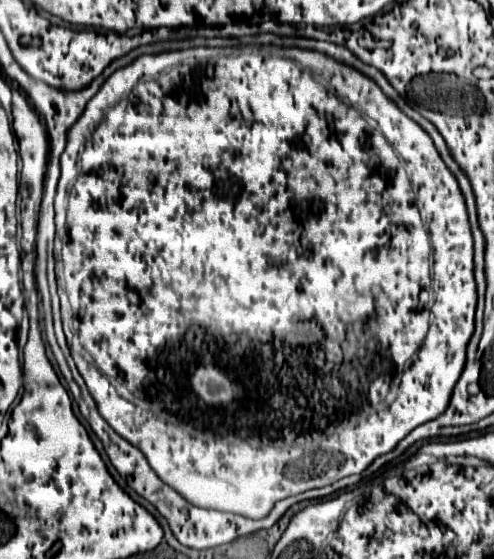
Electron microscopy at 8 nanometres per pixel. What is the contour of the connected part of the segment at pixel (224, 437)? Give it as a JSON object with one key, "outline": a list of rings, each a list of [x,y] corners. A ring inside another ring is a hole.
{"outline":[[[252,45],[252,47],[238,47],[238,49],[234,49],[234,47],[224,47],[224,49],[222,47],[214,47],[214,49],[210,49],[210,47],[194,47],[190,51],[168,51],[168,53],[142,55],[136,61],[132,61],[128,67],[114,71],[106,79],[102,89],[90,99],[90,105],[86,105],[82,117],[74,123],[74,127],[68,133],[68,143],[66,143],[66,151],[60,157],[60,167],[62,167],[62,175],[60,175],[58,193],[56,193],[56,213],[58,213],[58,217],[64,215],[64,221],[58,221],[56,235],[66,239],[66,229],[68,229],[68,239],[66,239],[64,247],[62,247],[62,265],[64,265],[64,277],[66,277],[66,293],[70,295],[70,299],[68,299],[68,307],[62,311],[62,323],[64,323],[64,333],[66,333],[68,345],[70,345],[71,356],[76,361],[76,367],[78,367],[80,375],[86,381],[86,387],[88,387],[92,399],[98,405],[100,415],[108,421],[108,425],[120,437],[124,437],[128,443],[138,447],[146,455],[146,459],[148,459],[150,467],[156,471],[156,475],[164,483],[174,487],[192,505],[204,507],[204,509],[216,509],[216,511],[230,511],[230,513],[244,515],[244,517],[250,517],[250,519],[264,519],[264,517],[268,517],[268,513],[272,511],[272,507],[280,499],[286,499],[286,497],[310,491],[310,489],[326,487],[326,485],[332,485],[332,483],[336,483],[336,481],[340,481],[340,479],[344,479],[348,475],[362,473],[366,467],[372,465],[372,461],[376,457],[386,455],[392,449],[396,449],[398,441],[402,441],[414,427],[418,427],[418,425],[422,425],[426,421],[432,421],[434,417],[440,417],[440,413],[444,413],[448,409],[448,405],[450,405],[450,391],[454,391],[454,385],[458,383],[460,373],[466,367],[466,347],[468,347],[468,341],[472,339],[472,311],[476,311],[474,239],[472,239],[472,229],[470,229],[470,221],[468,221],[466,201],[464,201],[464,195],[462,195],[462,191],[458,187],[456,177],[452,173],[448,173],[448,167],[446,167],[442,157],[440,157],[440,153],[436,151],[430,135],[416,121],[412,121],[406,113],[402,113],[398,109],[398,105],[388,95],[384,95],[384,91],[378,89],[378,85],[374,81],[370,81],[370,77],[366,77],[364,73],[358,73],[358,69],[350,69],[350,65],[334,61],[332,57],[326,57],[320,51],[298,49],[298,47],[278,47],[278,45]],[[268,301],[272,301],[274,313],[266,313],[266,317],[264,317],[262,315],[264,313],[264,305],[270,307]],[[260,315],[262,315],[262,329],[266,329],[266,341],[262,341],[262,333],[258,333]],[[206,363],[212,363],[218,369],[222,369],[226,375],[230,375],[230,379],[236,385],[236,399],[230,405],[226,405],[226,407],[216,407],[216,411],[212,407],[208,407],[206,403],[202,403],[196,397],[196,393],[192,391],[192,387],[190,387],[190,377],[192,377],[194,369],[198,365],[206,365]],[[398,379],[400,379],[398,397],[394,399],[390,395],[392,395],[392,389],[394,389],[394,381],[398,381]]]}

